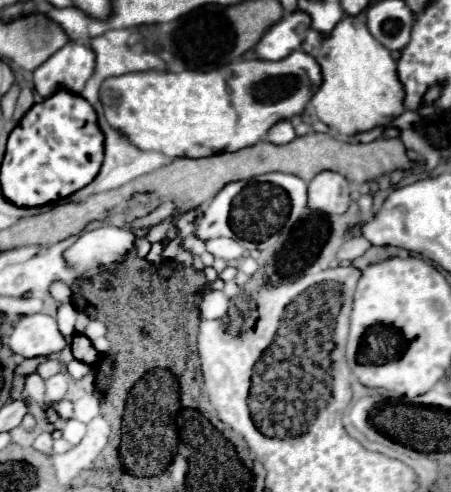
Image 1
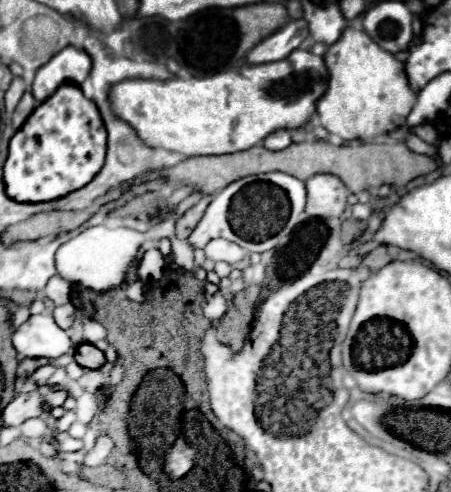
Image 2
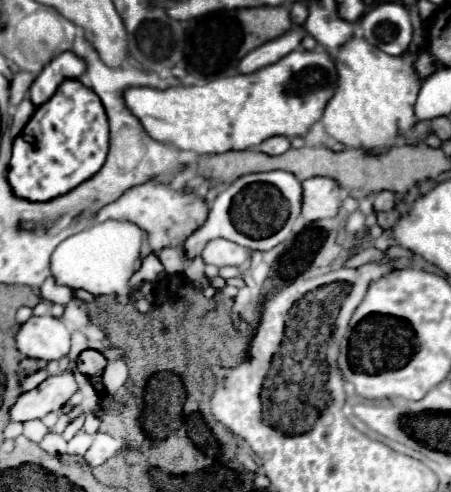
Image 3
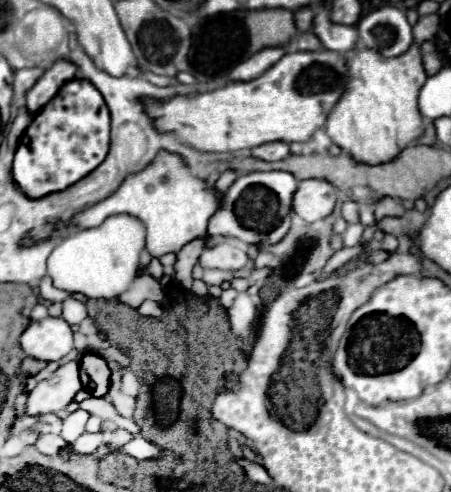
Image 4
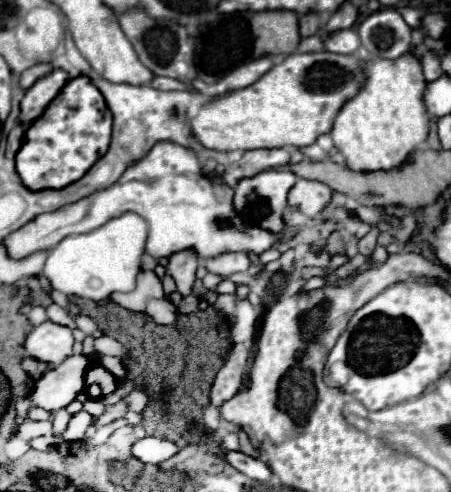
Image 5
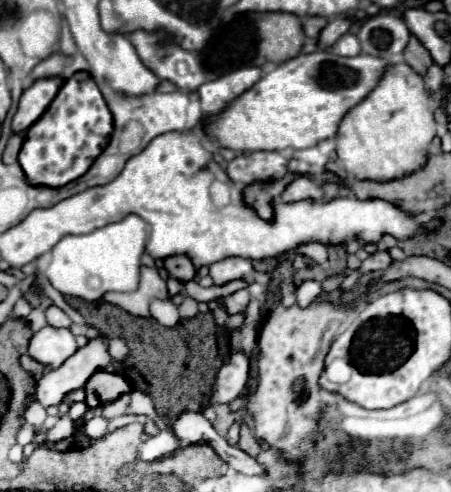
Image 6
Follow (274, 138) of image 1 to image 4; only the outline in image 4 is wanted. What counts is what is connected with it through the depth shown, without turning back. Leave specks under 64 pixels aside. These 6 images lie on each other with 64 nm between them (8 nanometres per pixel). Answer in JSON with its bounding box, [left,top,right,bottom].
[252,142,290,162]

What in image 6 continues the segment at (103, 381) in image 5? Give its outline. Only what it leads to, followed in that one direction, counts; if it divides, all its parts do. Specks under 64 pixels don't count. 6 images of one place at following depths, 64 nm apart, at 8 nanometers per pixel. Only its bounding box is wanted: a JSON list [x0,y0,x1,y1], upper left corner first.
[84,372,132,408]

